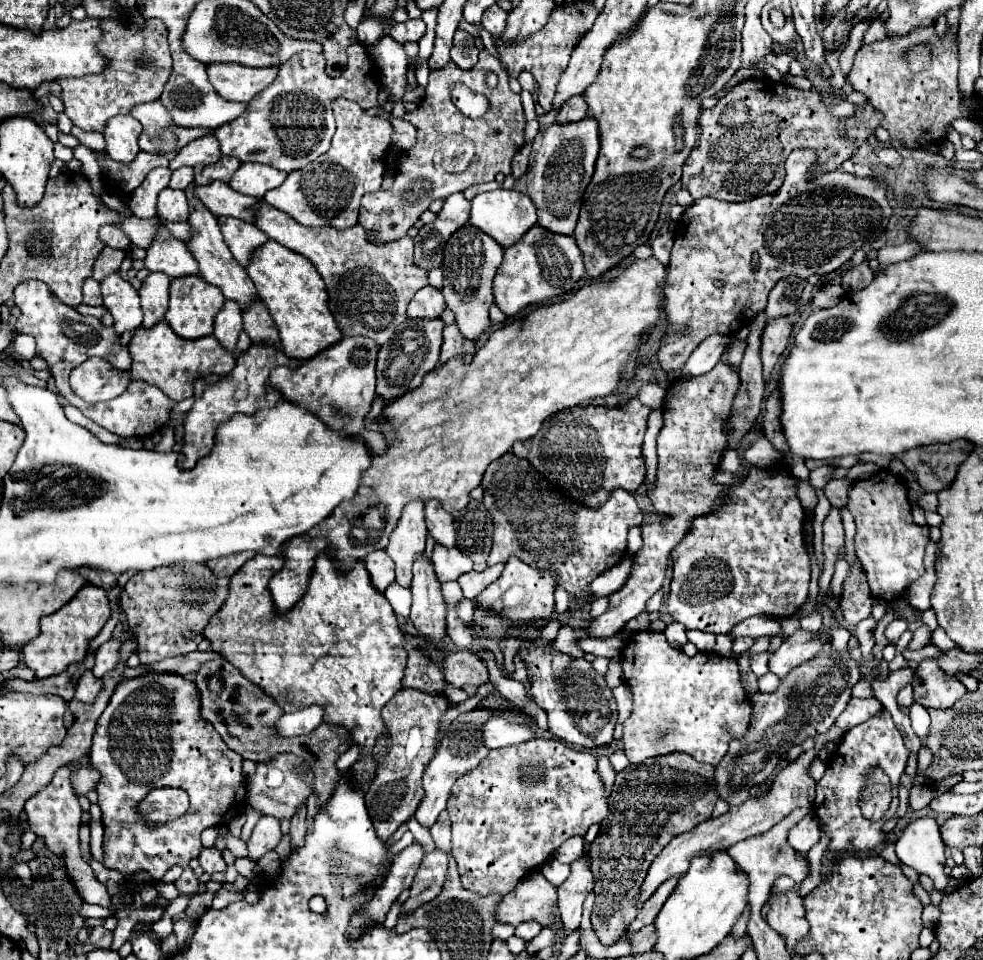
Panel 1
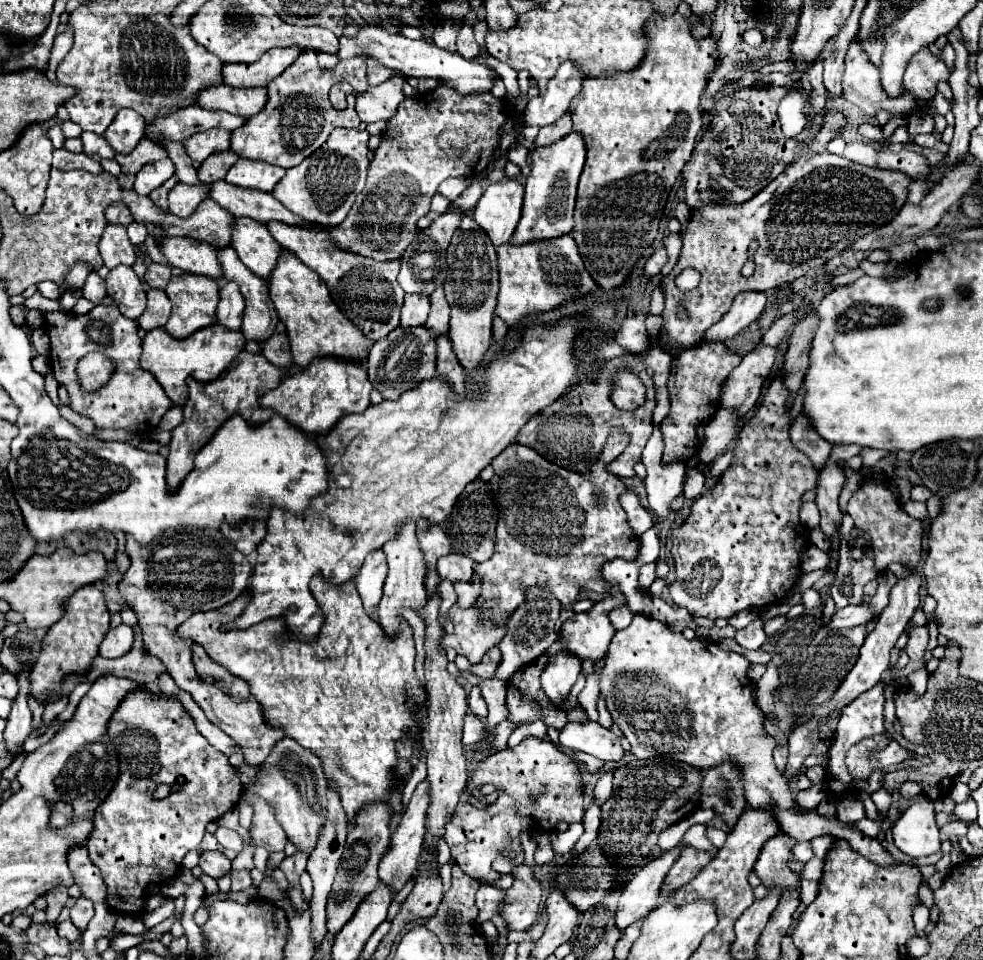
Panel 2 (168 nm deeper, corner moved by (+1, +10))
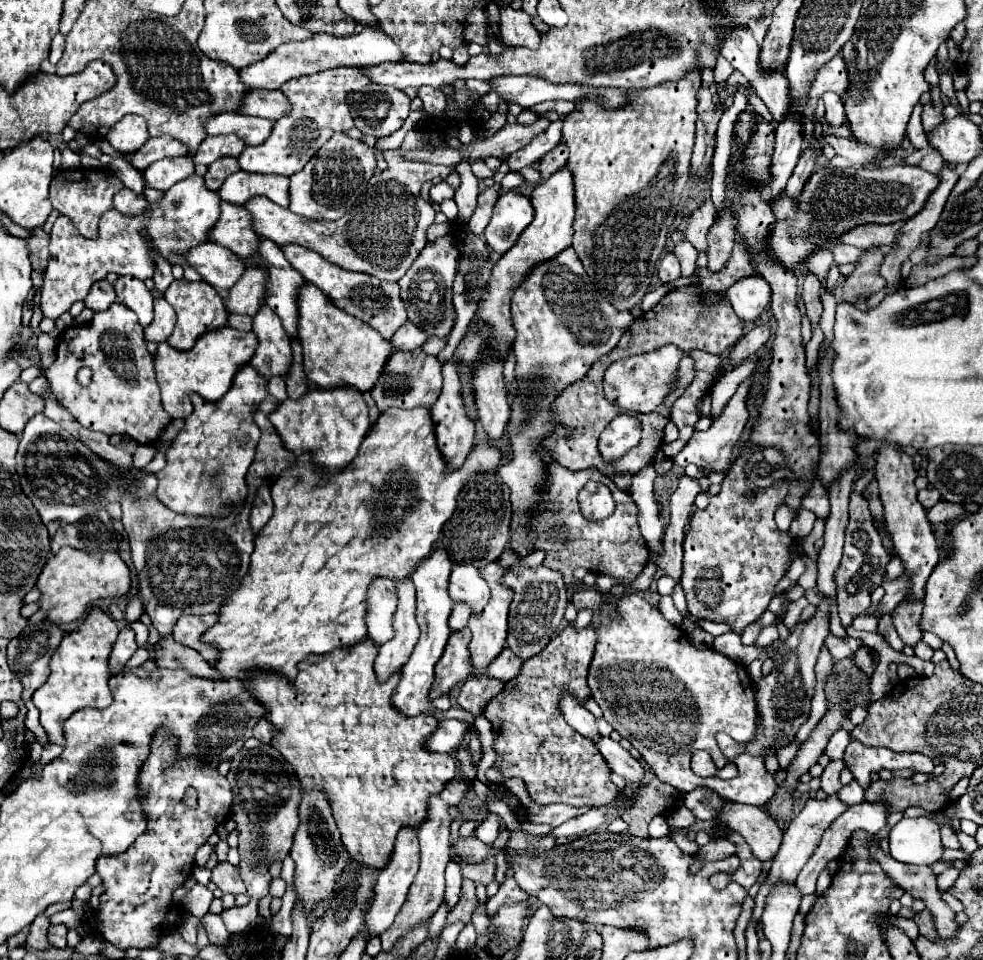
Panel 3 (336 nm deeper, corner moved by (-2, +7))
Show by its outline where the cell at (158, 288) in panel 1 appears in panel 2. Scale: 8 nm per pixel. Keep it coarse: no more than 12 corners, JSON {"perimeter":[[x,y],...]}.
{"perimeter":[[146,292],[148,306],[138,318],[140,328],[164,326],[170,308],[166,292]]}

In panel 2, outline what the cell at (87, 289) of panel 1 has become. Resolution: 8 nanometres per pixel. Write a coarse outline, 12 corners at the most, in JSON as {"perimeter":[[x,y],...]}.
{"perimeter":[[90,272],[82,292],[98,304],[106,296],[106,284],[96,272]]}

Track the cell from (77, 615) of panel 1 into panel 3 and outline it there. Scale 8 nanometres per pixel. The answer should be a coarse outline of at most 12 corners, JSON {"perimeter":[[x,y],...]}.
{"perimeter":[[105,611],[53,653],[33,693],[51,743],[83,707],[109,707],[111,649],[119,635]]}

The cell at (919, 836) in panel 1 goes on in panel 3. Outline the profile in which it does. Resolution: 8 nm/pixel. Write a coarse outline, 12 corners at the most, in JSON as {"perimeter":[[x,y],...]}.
{"perimeter":[[903,817],[889,831],[901,863],[933,865],[943,855],[931,817]]}

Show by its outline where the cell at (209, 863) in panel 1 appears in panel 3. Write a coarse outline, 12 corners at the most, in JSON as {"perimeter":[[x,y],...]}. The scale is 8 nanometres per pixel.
{"perimeter":[[213,867],[213,883],[231,895],[247,893],[237,867]]}

